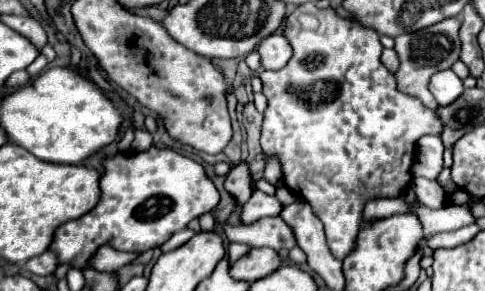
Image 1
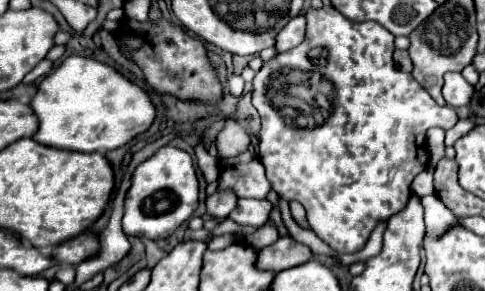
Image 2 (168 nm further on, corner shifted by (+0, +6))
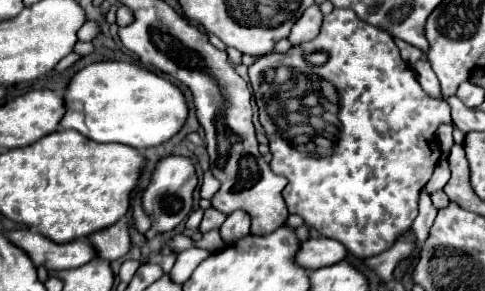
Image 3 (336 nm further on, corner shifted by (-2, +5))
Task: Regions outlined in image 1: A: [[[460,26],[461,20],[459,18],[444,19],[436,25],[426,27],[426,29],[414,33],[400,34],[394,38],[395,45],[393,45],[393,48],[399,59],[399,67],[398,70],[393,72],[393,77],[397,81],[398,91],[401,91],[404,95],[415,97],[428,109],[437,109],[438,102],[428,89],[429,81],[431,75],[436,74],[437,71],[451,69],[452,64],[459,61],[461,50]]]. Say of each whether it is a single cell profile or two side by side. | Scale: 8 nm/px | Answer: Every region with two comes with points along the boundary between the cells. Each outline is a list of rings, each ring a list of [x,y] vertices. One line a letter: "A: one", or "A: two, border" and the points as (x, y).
A: one

